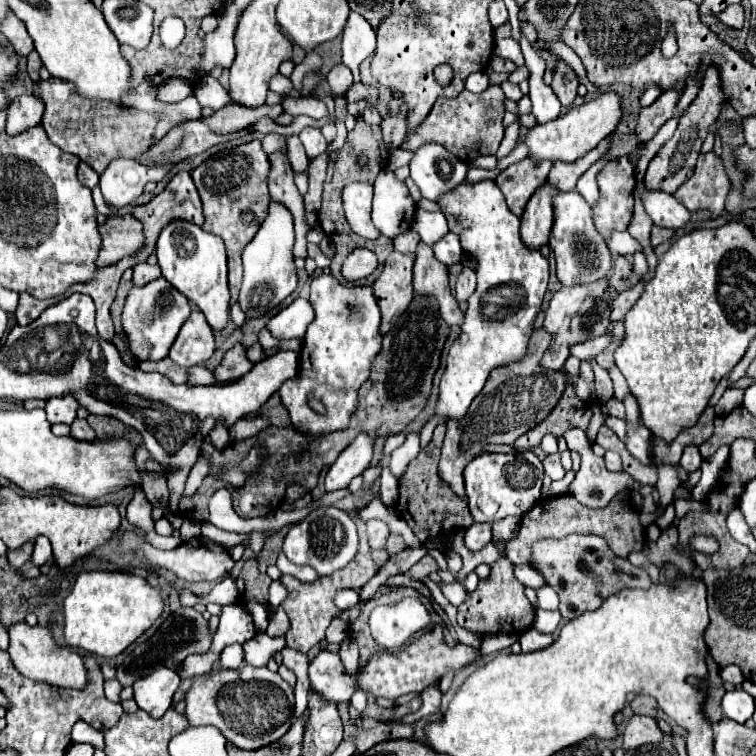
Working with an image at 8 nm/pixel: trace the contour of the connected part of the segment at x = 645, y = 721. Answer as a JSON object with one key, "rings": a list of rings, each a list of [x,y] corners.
{"rings":[[[638,714],[628,718],[626,728],[622,732],[624,750],[638,748],[642,744],[654,744],[658,740],[662,740],[662,732],[656,726],[654,718],[650,718],[650,716],[638,716]]]}

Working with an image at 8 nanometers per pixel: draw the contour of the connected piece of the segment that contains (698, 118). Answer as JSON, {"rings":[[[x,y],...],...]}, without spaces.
{"rings":[[[708,68],[704,78],[702,78],[702,84],[700,84],[700,92],[696,96],[696,100],[688,106],[688,110],[682,112],[680,120],[682,124],[678,124],[678,130],[674,132],[674,136],[658,150],[658,154],[650,160],[650,166],[646,170],[646,176],[644,176],[644,184],[646,188],[658,188],[658,190],[664,190],[668,194],[674,194],[676,188],[680,184],[684,184],[690,176],[692,176],[692,170],[694,170],[694,164],[696,164],[696,158],[700,154],[700,148],[702,148],[702,142],[706,138],[706,134],[712,130],[714,126],[714,120],[718,118],[720,110],[722,110],[722,92],[720,92],[720,78],[718,78],[718,70],[714,68]]]}

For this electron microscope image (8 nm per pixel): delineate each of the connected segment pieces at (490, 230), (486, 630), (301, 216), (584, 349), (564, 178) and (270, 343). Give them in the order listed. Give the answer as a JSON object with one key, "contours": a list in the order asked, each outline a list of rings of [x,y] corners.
{"contours":[[[[494,180],[462,184],[454,192],[436,200],[448,218],[450,232],[460,238],[462,250],[476,256],[478,286],[468,298],[460,336],[450,346],[446,370],[440,378],[440,394],[434,408],[446,422],[462,420],[472,400],[484,388],[490,372],[498,366],[520,362],[528,352],[534,320],[542,308],[548,284],[548,258],[540,250],[530,250],[520,238],[520,218],[512,214]]],[[[496,542],[496,548],[500,552],[500,558],[492,564],[490,576],[486,580],[480,580],[478,588],[470,594],[470,600],[458,606],[458,624],[478,634],[518,634],[530,628],[534,620],[534,608],[524,594],[524,584],[514,576],[514,564],[506,556],[506,542]]],[[[272,154],[270,164],[272,164],[270,178],[268,178],[270,198],[290,210],[290,214],[294,218],[294,232],[296,232],[292,252],[294,252],[294,256],[306,258],[306,234],[314,228],[320,228],[320,222],[316,222],[314,226],[306,222],[306,210],[302,204],[302,194],[298,192],[298,188],[294,184],[288,158],[280,156],[280,154]]],[[[606,334],[606,336],[600,336],[600,338],[594,338],[594,340],[588,340],[588,342],[582,342],[582,344],[576,344],[572,348],[572,356],[580,358],[580,360],[588,360],[588,358],[596,358],[608,344],[612,342],[612,334]]],[[[602,140],[602,144],[588,152],[582,160],[576,160],[574,164],[554,164],[550,174],[548,174],[548,182],[552,182],[554,186],[558,186],[560,190],[574,190],[576,180],[586,172],[586,168],[590,168],[606,150],[606,140]]],[[[264,328],[264,330],[260,330],[260,344],[262,344],[262,348],[264,350],[294,350],[294,352],[298,352],[300,350],[300,340],[274,340],[274,336]]]]}

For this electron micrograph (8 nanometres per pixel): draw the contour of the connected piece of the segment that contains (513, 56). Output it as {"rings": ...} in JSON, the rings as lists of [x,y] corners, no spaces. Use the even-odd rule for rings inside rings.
{"rings":[[[512,38],[496,40],[494,45],[494,54],[501,56],[502,58],[508,57],[516,64],[517,68],[525,65],[525,60],[519,43]]]}

